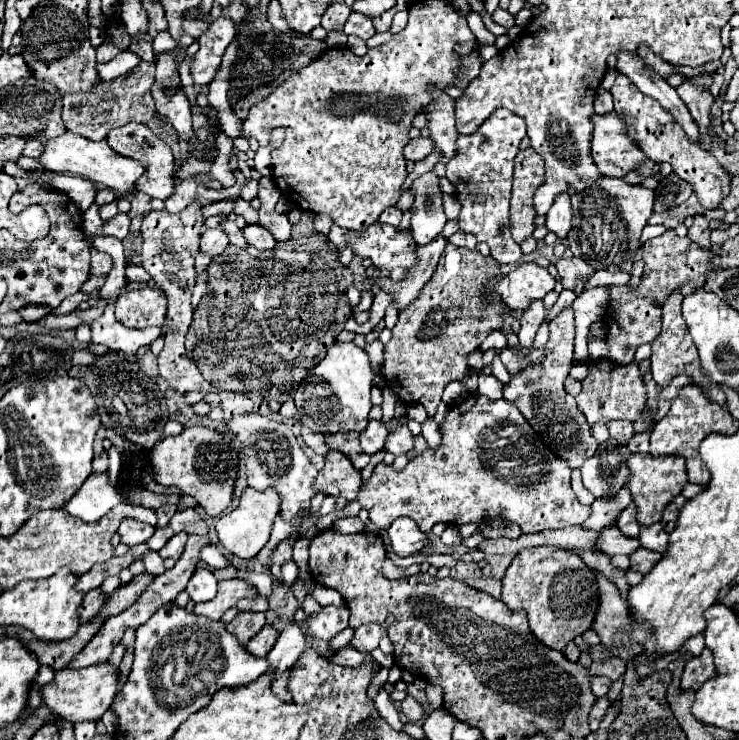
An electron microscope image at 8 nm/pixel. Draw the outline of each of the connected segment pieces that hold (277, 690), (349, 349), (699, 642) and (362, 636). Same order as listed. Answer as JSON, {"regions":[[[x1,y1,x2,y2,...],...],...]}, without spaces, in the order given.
{"regions":[[[286,671,280,679,276,679,276,681,272,683,272,693,274,693,278,699,282,699,282,701,290,703,290,701,292,701,292,697,290,697,290,693,286,691,286,681,288,681,288,671]],[[334,341,326,357,308,371,296,389,294,403,298,407,298,417,314,433,344,433,344,431,362,431,368,421,370,389,372,389,374,371,370,369,370,359,364,349,350,343]],[[698,634,695,637,690,638,679,649,679,654,691,653,694,657,700,655,705,648,705,641,703,634]],[[366,623,366,625,360,625,358,629,354,629,354,637,350,641,350,645,362,653,370,653,378,647,378,641,380,641,380,627,378,623]]]}

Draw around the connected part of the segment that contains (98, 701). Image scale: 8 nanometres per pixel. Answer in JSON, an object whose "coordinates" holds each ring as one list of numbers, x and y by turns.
{"coordinates":[[108,663,102,665,92,665,86,669,60,669,56,671,56,677,52,683,44,685,42,689,42,699,50,707,50,711,70,723,80,723,80,721,98,721,104,711,112,705,114,695,118,693,118,671,112,669]]}

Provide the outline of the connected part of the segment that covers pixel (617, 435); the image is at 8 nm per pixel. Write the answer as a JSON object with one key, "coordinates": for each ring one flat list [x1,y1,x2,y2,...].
{"coordinates":[[608,421,606,427,610,431,610,437,616,439,620,445,626,445,634,435,634,427,630,421]]}

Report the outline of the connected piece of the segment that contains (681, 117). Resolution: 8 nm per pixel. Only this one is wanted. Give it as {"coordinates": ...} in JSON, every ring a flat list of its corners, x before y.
{"coordinates":[[620,53,620,55,618,55,618,65,616,65,616,69,618,69,622,75,626,75,644,95,656,99,656,101,672,115,672,119,684,129,686,137,688,137,692,143,700,145,700,131,698,131,698,125,696,125,696,121,690,117,688,107,686,107,684,101,678,97,678,93,676,93,674,87,670,87,660,75,652,73,652,71,644,65,644,61,642,61,640,57,634,57,634,55,630,55,630,53]]}

